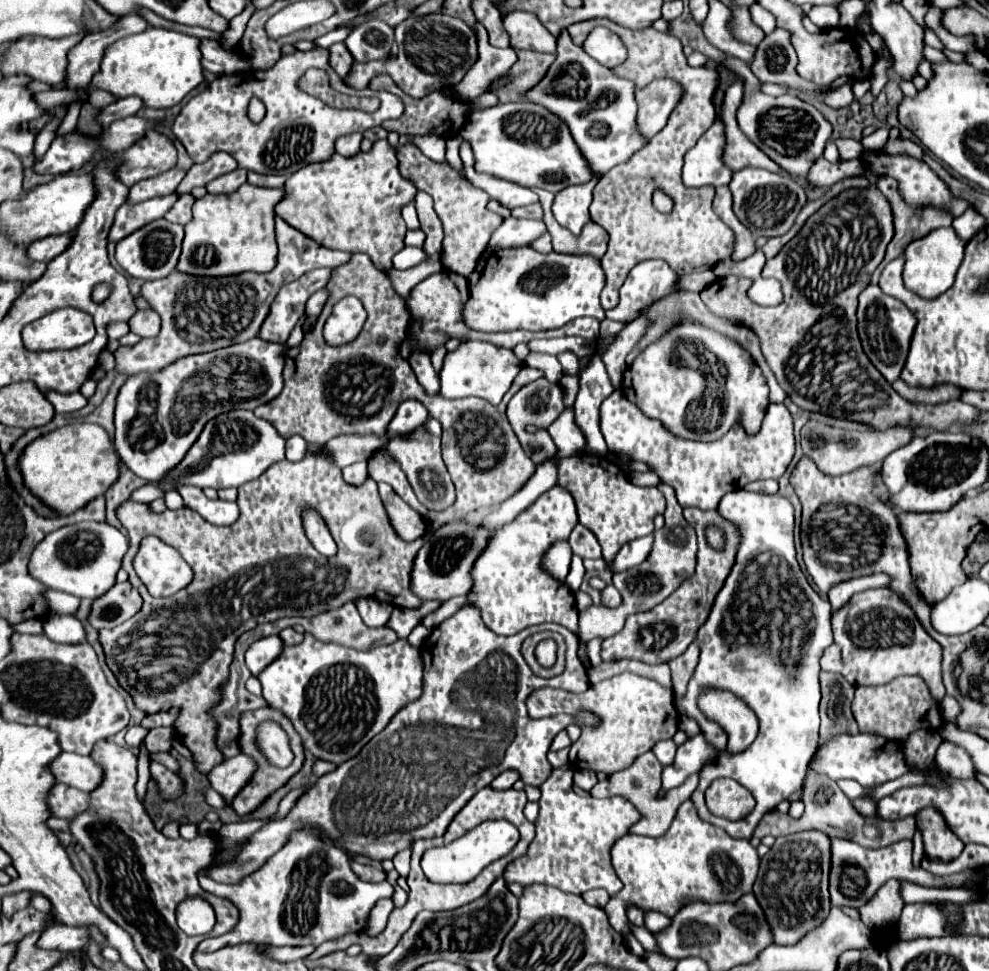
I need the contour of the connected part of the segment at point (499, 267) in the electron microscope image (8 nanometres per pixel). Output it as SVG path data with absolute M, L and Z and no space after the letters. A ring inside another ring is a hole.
M501 249L487 259L487 267L471 295L463 305L463 321L477 331L547 331L563 327L577 317L605 319L599 303L599 293L605 285L605 275L597 259L589 255L543 255L535 249ZM505 327L505 329L479 329Z

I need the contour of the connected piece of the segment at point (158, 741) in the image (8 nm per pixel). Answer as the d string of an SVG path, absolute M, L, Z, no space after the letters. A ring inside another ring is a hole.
M173 727L151 729L149 735L145 737L145 747L147 747L149 753L169 751L171 749L171 739L173 739Z

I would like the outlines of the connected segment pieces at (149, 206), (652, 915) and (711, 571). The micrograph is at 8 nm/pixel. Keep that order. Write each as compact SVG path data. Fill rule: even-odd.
M165 195L165 197L149 199L149 201L143 201L143 203L123 203L117 209L115 221L109 229L109 241L117 243L123 237L137 231L139 227L163 217L165 211L169 211L169 207L175 201L177 201L177 195Z
M645 911L645 927L653 931L661 931L661 927L669 925L669 917L661 911Z
M695 507L683 509L683 515L688 523L691 523L697 531L699 537L699 551L697 551L697 569L695 573L685 579L685 583L681 583L663 603L659 603L657 607L653 607L651 611L645 613L633 613L627 617L625 627L615 633L613 637L605 639L601 644L601 657L603 661L619 661L619 659L635 659L635 661L643 661L649 665L655 663L667 663L673 657L681 655L693 641L697 635L697 629L707 621L709 611L713 607L713 601L717 597L717 593L721 591L731 567L733 567L733 559L735 559L735 551L737 551L737 531L735 527L721 519L721 515L717 511L701 511ZM709 525L717 525L717 529L723 531L723 539L725 539L725 547L721 551L715 551L709 543L707 543L707 535L705 529ZM663 627L673 627L673 639L667 639L663 635Z

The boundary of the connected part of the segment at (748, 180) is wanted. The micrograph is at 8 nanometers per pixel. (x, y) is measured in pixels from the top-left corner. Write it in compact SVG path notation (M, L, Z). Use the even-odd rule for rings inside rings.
M757 167L735 171L729 189L733 193L733 211L737 219L757 237L775 237L787 233L807 201L805 189L797 181L787 175L777 175Z

